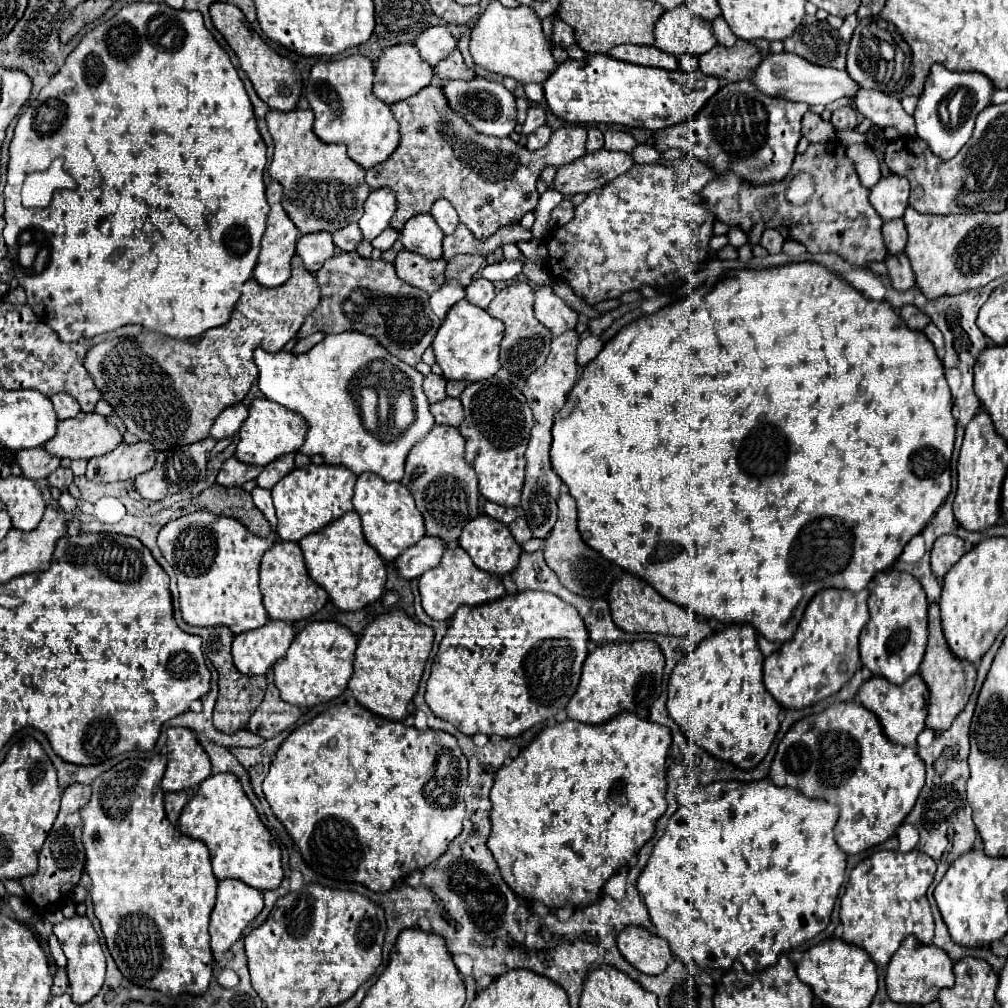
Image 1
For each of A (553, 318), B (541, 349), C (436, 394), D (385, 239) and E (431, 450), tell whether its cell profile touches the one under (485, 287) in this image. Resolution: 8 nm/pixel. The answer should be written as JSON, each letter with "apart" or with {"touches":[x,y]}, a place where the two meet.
{"A":"apart","B":{"touches":[491,300]},"C":"apart","D":"apart","E":"apart"}

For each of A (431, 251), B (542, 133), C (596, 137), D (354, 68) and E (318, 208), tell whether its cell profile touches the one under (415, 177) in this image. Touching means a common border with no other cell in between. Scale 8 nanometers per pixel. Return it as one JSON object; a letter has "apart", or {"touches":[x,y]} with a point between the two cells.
{"A":{"touches":[410,218]},"B":{"touches":[539,148]},"C":{"touches":[585,140]},"D":{"touches":[398,141]},"E":{"touches":[366,182]}}

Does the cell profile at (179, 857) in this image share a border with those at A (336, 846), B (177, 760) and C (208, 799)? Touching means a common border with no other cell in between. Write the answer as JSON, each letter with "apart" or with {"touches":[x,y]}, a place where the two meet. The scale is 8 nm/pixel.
{"A":"apart","B":{"touches":[163,774]},"C":{"touches":[205,845]}}

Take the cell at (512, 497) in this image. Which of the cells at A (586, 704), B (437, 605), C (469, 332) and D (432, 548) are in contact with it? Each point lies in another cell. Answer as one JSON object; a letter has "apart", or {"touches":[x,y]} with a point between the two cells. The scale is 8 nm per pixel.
{"A":"apart","B":"apart","C":{"touches":[482,379]},"D":"apart"}

